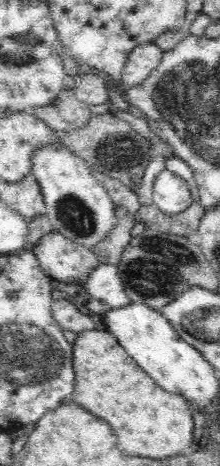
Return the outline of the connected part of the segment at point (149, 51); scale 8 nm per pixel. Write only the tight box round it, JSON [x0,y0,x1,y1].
[121,42,165,90]

